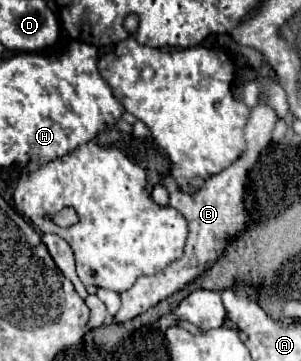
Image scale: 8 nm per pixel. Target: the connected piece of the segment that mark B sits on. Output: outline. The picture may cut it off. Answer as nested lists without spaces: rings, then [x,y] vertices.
[[[260,103],[258,107],[252,109],[248,125],[246,125],[246,151],[240,155],[240,159],[234,165],[230,165],[228,169],[210,177],[196,195],[186,195],[176,189],[170,189],[168,207],[174,207],[176,211],[180,211],[184,215],[184,219],[188,219],[188,239],[186,239],[184,255],[176,263],[170,263],[164,271],[158,271],[156,275],[142,275],[128,291],[120,293],[122,305],[120,305],[118,313],[114,315],[114,323],[130,321],[136,315],[146,313],[158,301],[184,289],[196,277],[204,275],[220,257],[224,257],[224,251],[230,241],[240,237],[240,233],[250,223],[250,215],[244,205],[244,183],[246,183],[248,171],[258,161],[262,149],[266,149],[266,145],[270,143],[276,119],[278,117],[276,117],[274,109],[268,107],[266,103]]]

